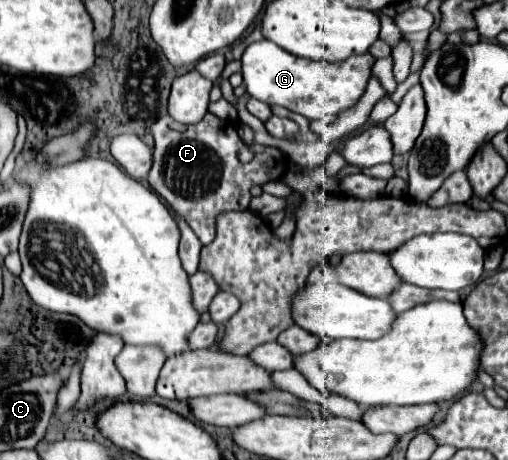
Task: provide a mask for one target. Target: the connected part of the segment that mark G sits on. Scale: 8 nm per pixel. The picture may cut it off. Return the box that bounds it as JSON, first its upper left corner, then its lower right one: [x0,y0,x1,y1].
[242,39,374,121]

